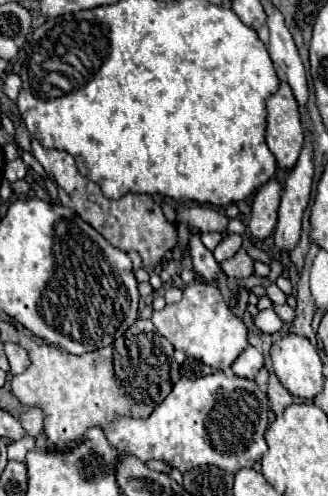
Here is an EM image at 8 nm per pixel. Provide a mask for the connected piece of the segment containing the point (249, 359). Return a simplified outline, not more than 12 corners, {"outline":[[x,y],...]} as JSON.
{"outline":[[247,346],[231,370],[253,380],[263,366],[263,356]]}

